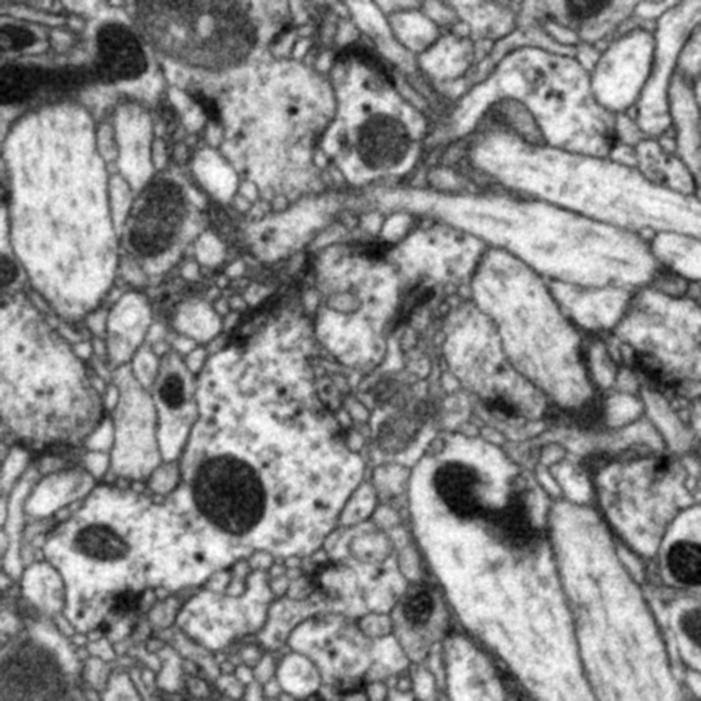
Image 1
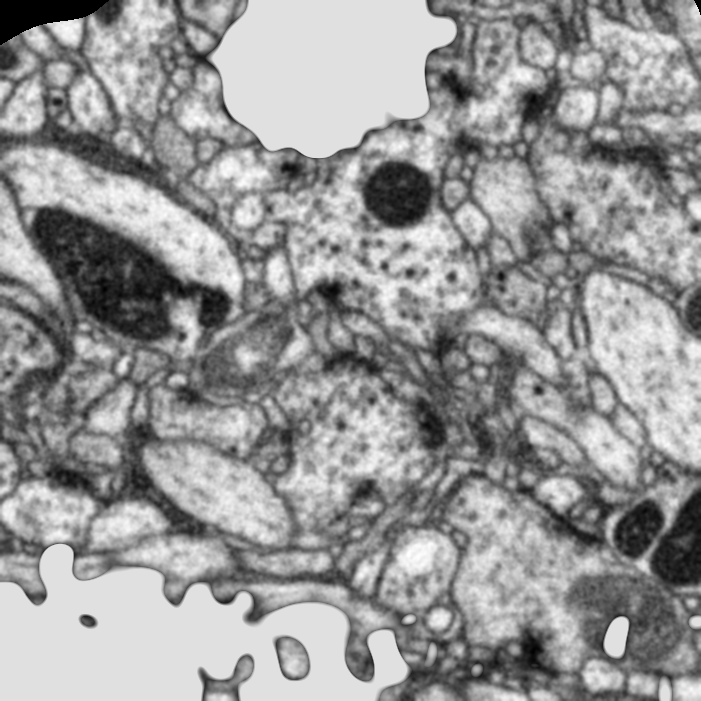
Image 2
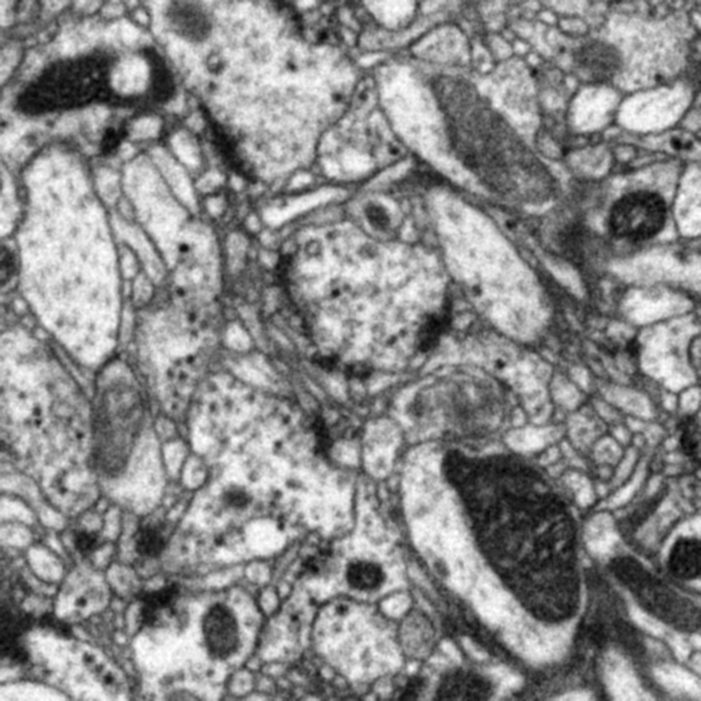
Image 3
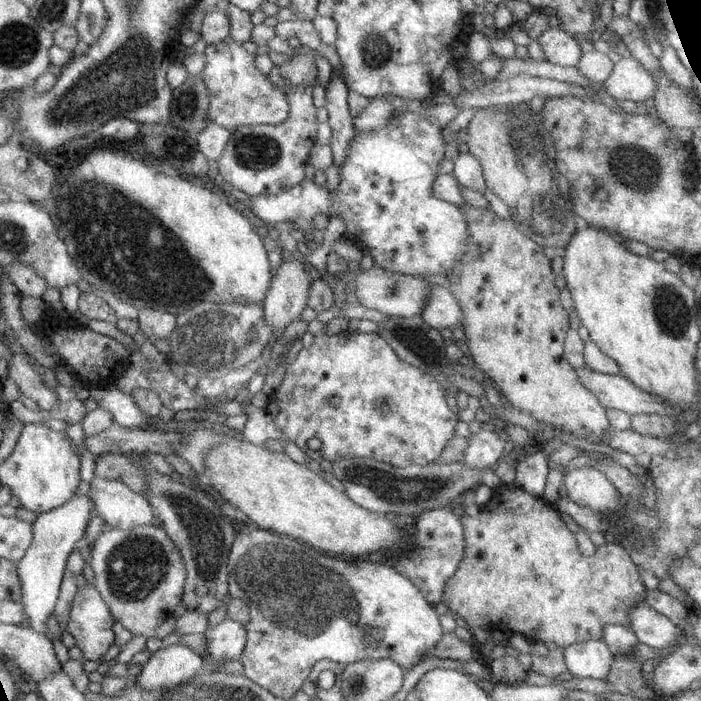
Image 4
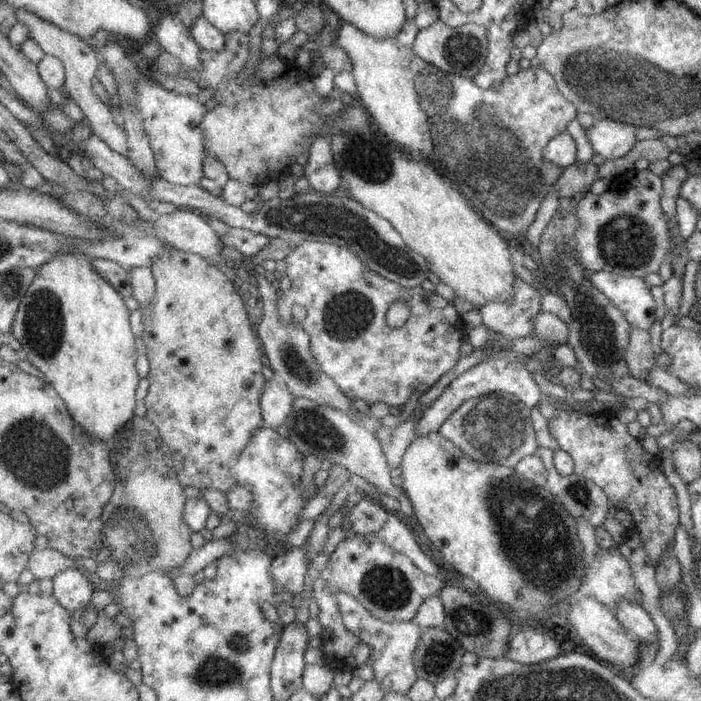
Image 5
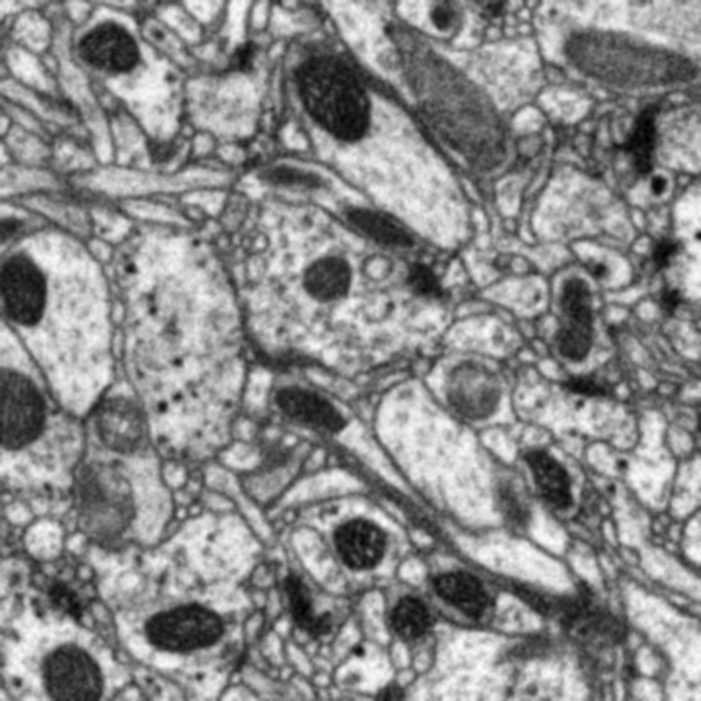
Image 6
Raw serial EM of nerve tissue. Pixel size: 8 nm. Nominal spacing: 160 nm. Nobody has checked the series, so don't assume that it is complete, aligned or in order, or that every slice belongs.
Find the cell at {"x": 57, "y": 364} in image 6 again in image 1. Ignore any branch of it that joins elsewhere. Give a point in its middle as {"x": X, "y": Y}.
{"x": 63, "y": 230}

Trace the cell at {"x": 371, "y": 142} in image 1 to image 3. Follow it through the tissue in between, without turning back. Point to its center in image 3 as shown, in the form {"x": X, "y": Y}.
{"x": 353, "y": 152}

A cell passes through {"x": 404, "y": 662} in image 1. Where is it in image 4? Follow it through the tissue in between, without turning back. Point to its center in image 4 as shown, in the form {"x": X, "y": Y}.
{"x": 237, "y": 94}

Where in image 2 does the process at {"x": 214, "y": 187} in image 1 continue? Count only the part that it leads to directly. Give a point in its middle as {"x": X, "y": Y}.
{"x": 557, "y": 494}

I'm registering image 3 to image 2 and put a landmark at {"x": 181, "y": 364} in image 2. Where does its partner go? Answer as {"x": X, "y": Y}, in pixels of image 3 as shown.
{"x": 498, "y": 431}

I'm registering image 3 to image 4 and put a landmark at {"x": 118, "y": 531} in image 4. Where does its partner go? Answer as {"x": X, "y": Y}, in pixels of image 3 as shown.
{"x": 632, "y": 265}

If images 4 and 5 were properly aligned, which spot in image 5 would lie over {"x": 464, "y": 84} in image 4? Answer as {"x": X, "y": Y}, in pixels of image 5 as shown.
{"x": 170, "y": 591}

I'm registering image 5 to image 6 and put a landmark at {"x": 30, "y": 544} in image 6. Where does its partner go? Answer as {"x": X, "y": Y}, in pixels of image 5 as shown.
{"x": 58, "y": 589}

